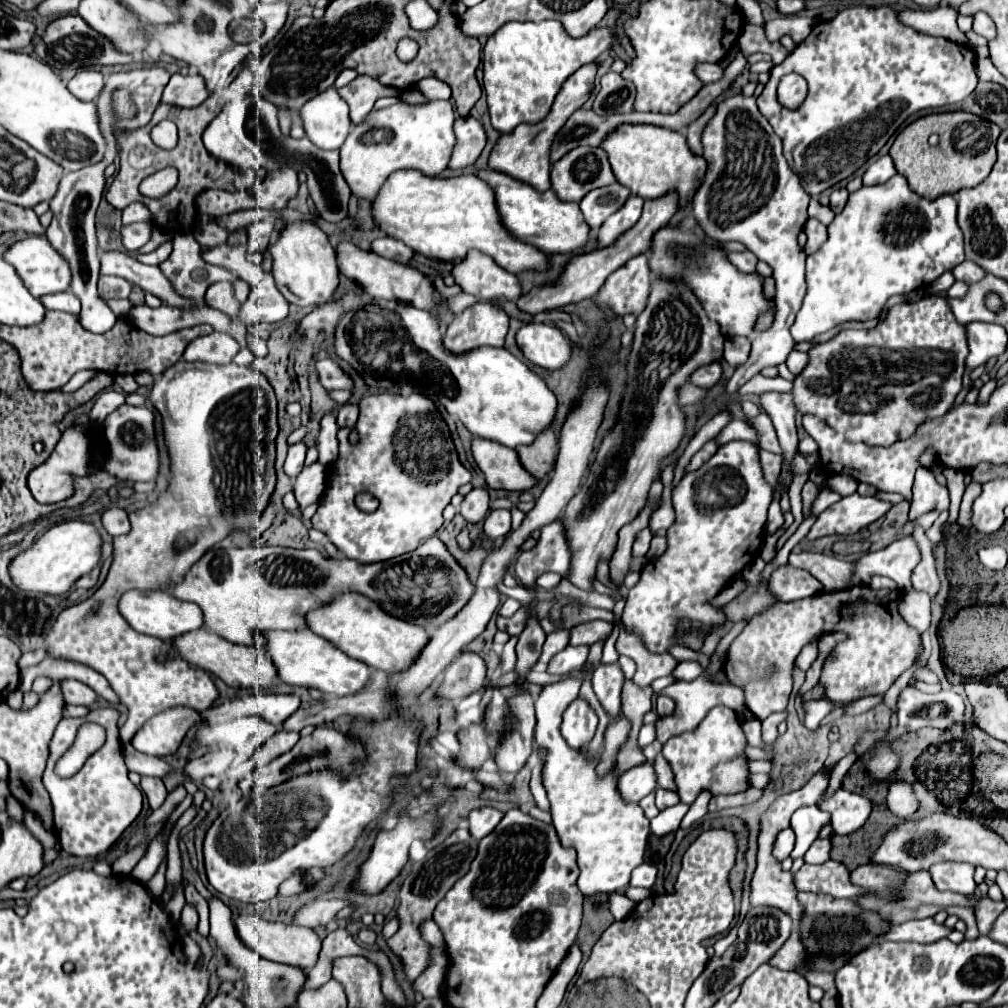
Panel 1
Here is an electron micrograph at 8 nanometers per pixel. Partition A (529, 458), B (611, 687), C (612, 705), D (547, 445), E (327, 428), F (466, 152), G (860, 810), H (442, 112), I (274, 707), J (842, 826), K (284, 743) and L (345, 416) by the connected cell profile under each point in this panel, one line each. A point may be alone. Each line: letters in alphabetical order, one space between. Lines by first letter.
A D
B C
E
F
G J
H
I
K
L

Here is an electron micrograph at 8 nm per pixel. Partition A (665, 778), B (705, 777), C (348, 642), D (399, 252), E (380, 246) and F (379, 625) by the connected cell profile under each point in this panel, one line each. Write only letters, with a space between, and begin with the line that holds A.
A
B
C F
D E

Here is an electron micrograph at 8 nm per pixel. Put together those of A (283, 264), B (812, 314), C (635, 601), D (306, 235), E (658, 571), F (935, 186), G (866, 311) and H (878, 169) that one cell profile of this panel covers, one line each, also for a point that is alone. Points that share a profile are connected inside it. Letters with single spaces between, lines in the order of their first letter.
A D
B G
C E
F
H

